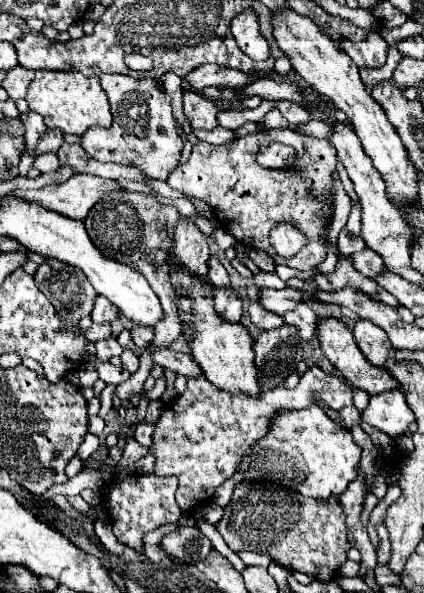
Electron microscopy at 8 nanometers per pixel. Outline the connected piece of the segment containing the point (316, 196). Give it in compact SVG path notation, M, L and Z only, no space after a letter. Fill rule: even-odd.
M268 129L256 135L232 139L218 147L198 141L192 147L190 159L182 167L172 171L172 175L168 177L168 185L190 197L204 199L212 207L218 223L248 249L266 251L276 263L284 263L292 269L308 273L314 271L326 259L326 245L322 243L322 237L324 227L330 223L330 217L334 213L334 171L334 151L312 151L310 137L298 135L292 129ZM272 141L280 141L294 147L296 155L290 167L262 169L258 165L258 149L262 145L270 145ZM282 221L294 223L294 227L298 227L308 237L308 243L290 259L278 257L268 239L270 229L274 225L280 225Z

